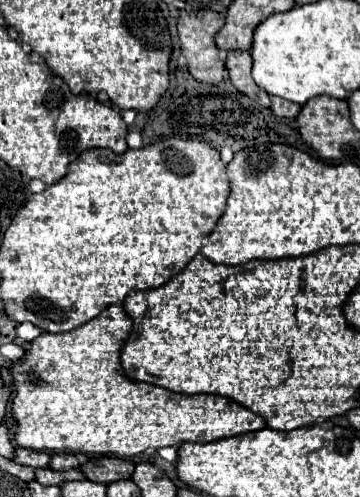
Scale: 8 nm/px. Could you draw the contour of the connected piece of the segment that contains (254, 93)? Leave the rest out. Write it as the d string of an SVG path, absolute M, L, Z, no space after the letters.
M229 50L227 52L227 60L225 60L225 70L229 74L229 80L233 82L233 86L241 94L249 96L259 106L269 108L269 94L265 94L265 90L261 90L251 78L249 52L245 52L245 50Z

